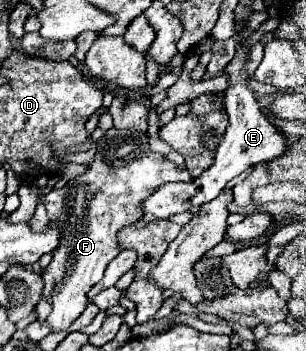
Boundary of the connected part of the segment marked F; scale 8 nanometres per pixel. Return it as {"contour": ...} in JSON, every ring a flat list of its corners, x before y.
{"contour":[[117,127,107,129,105,135,97,141,95,157,87,165,87,171,83,175,75,177,69,183,69,187,63,187,59,191,51,191,47,195,39,195,39,201,45,205,47,215,49,215,53,227,59,231,61,239,59,239,59,245,51,253,53,261,41,273,41,279,45,285,43,285,41,301,35,305,37,321,47,321,51,325,51,333,67,331,87,305,87,297,85,297,87,289,91,289,95,283,101,281,107,263,119,253,119,245,115,241,117,231,143,217,139,203,145,197,149,197,159,185,165,185,169,181,191,181,191,179,193,177,189,173,183,173,179,167,175,167,175,163,171,163,163,155,153,153,149,149,149,135,147,133,117,129]]}

